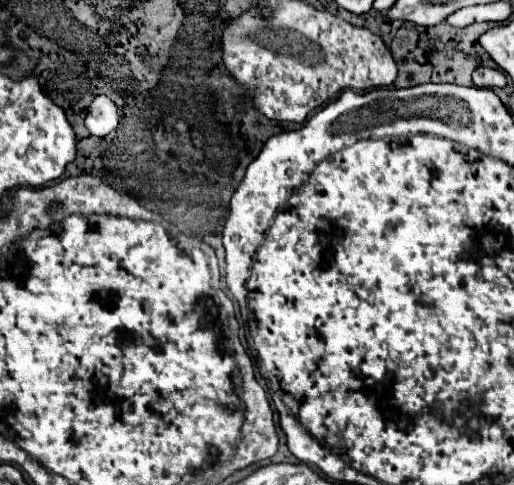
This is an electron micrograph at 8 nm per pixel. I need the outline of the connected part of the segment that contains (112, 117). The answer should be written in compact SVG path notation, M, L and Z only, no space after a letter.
M96 96L86 114L86 128L94 134L104 138L118 126L118 106L108 96Z

